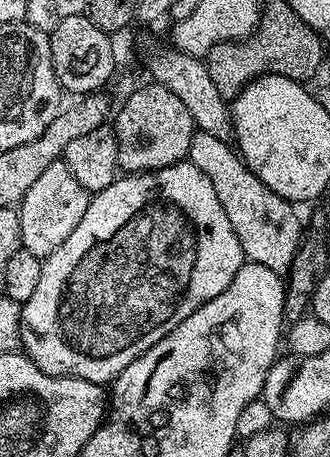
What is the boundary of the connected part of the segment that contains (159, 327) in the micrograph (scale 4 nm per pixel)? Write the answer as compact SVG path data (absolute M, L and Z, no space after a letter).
M185 161L157 171L125 174L89 198L86 213L82 213L82 221L78 221L74 233L70 233L70 237L66 237L66 241L62 241L62 245L58 245L58 249L54 249L54 253L50 253L47 259L43 260L42 277L38 277L38 285L30 301L22 304L20 309L20 347L23 354L32 359L34 365L38 365L38 369L42 369L47 375L69 375L91 383L111 384L122 373L122 369L130 365L130 361L134 361L139 355L146 353L146 349L162 341L162 337L166 337L170 329L186 321L186 317L190 317L194 309L218 297L218 293L222 293L226 285L230 285L230 281L234 281L234 273L238 273L245 261L242 245L238 245L238 237L234 237L234 229L230 229L230 221L226 218L226 212L218 202L214 185L210 185L206 173Z

